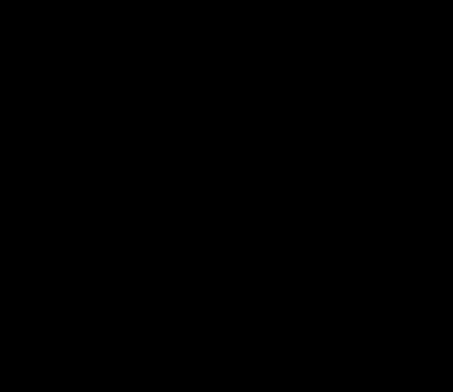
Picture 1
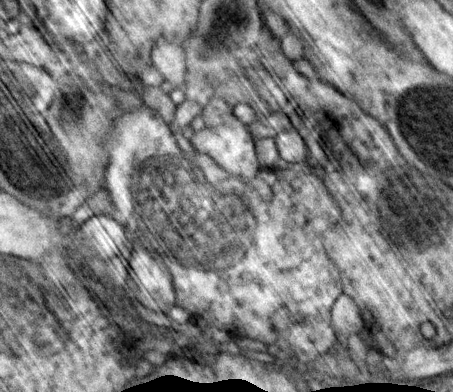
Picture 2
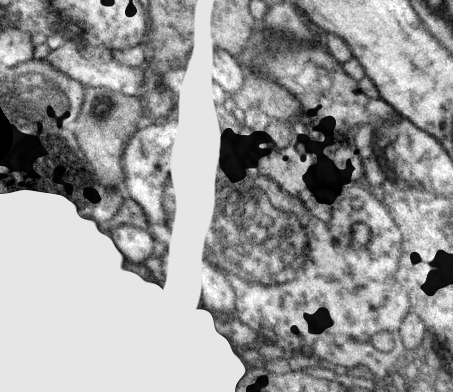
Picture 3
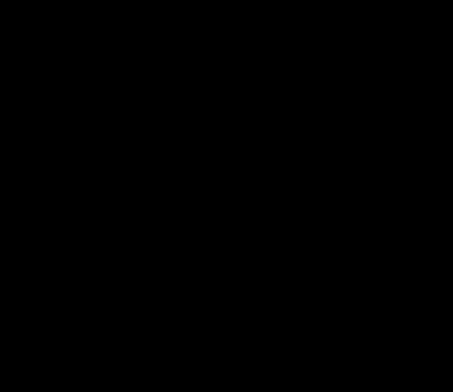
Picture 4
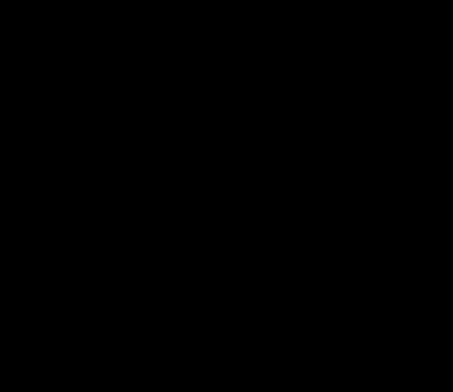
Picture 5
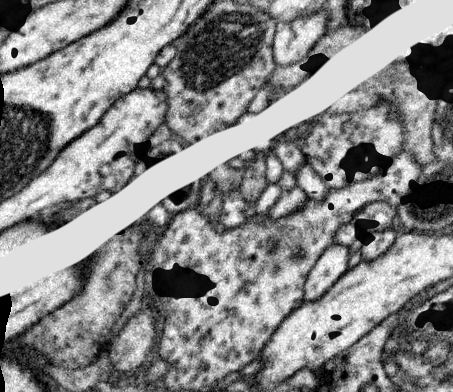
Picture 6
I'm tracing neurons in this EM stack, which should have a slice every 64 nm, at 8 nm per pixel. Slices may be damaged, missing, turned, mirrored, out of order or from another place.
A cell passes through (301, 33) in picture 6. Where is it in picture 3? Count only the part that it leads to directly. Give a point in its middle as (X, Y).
(226, 72)

